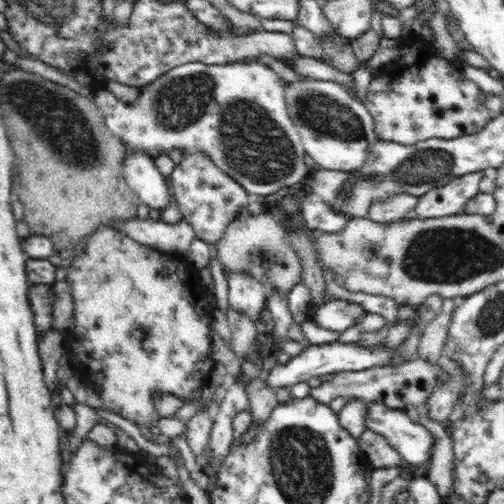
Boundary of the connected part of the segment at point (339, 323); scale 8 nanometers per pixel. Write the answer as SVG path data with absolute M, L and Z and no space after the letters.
M336 299L314 306L310 318L322 328L340 333L356 325L366 314L367 310L359 304Z

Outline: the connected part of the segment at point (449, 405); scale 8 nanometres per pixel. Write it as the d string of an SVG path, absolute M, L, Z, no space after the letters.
M455 380L439 383L426 403L428 416L436 422L447 424L447 418L451 415L461 395L460 383L455 382Z

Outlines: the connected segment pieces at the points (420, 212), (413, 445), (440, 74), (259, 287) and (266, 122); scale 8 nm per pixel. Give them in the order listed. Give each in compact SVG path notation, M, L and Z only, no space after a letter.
M484 171L451 178L444 186L431 188L419 196L415 219L440 218L462 213L469 200L479 193Z
M367 402L367 406L366 429L386 437L406 462L414 466L430 464L434 437L428 429L412 421L404 410L390 409L382 402Z
M430 56L416 62L400 58L392 64L392 70L390 64L382 65L374 73L368 94L361 102L372 115L378 140L410 146L430 138L452 140L483 130L494 115L484 103L486 95L472 80L462 76L456 62Z
M225 272L228 281L228 300L232 308L248 315L254 322L261 320L260 314L267 306L269 291L260 281L244 272Z
M246 58L238 62L228 62L228 64L216 63L205 65L201 62L188 62L188 64L176 66L176 68L172 68L167 73L159 76L154 82L140 88L139 97L136 102L132 104L125 104L119 99L116 99L116 96L106 88L94 92L94 97L92 99L101 110L104 122L110 132L112 132L114 137L118 138L119 141L124 142L127 148L132 149L132 151L144 151L152 158L160 153L169 154L174 148L178 148L182 152L200 151L200 153L206 153L206 155L216 163L218 169L236 179L236 182L240 183L240 185L248 191L248 194L258 194L258 196L268 198L268 196L275 192L285 192L289 186L296 184L296 182L300 182L302 179L307 179L311 172L304 161L305 148L302 144L301 137L297 132L294 121L290 119L290 115L288 114L286 97L284 96L284 86L285 83L278 76L278 73L274 72L269 66L266 66L261 62L256 62L255 58Z

